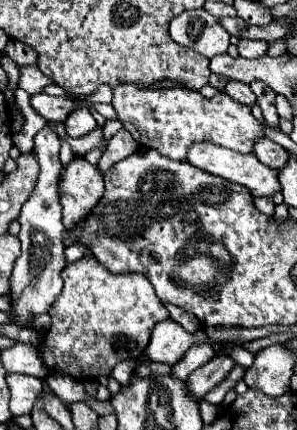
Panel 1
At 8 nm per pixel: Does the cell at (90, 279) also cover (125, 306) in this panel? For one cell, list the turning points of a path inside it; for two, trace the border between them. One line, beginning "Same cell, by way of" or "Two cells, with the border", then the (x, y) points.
Same cell, by way of (105, 291)

